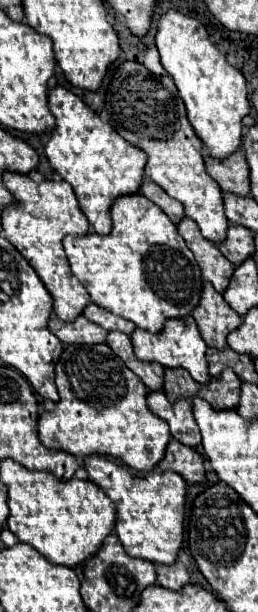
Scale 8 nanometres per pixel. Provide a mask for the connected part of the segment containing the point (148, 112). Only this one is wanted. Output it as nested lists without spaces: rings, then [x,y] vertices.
[[[124,60],[118,66],[112,68],[112,76],[108,82],[108,92],[106,92],[106,104],[104,104],[106,112],[110,114],[112,126],[114,130],[130,144],[138,146],[142,152],[146,152],[148,162],[144,166],[144,174],[156,182],[162,190],[166,190],[166,194],[174,200],[178,200],[184,206],[186,216],[190,216],[198,228],[202,230],[204,238],[212,240],[212,242],[220,242],[226,236],[226,230],[230,226],[226,214],[224,214],[224,206],[222,206],[222,190],[220,186],[210,178],[210,174],[204,168],[204,160],[202,160],[202,142],[198,140],[198,136],[194,134],[188,118],[186,118],[186,108],[184,102],[172,82],[172,78],[168,74],[164,76],[156,76],[152,74],[148,68],[144,68],[140,62],[134,60]]]

